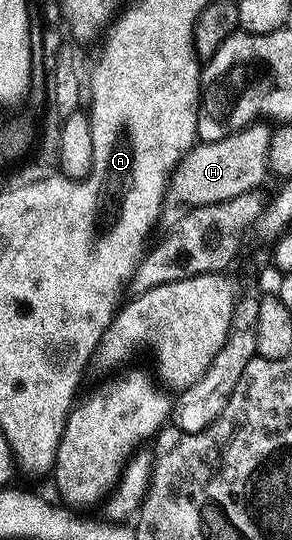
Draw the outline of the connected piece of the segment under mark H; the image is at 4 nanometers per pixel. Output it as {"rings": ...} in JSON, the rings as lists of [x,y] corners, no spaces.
{"rings":[[[266,123],[245,125],[240,131],[219,141],[203,141],[182,158],[182,162],[170,176],[170,186],[166,188],[164,206],[165,220],[176,223],[188,211],[196,207],[208,207],[236,199],[245,193],[253,193],[268,177],[268,145],[272,143],[274,129]]]}

